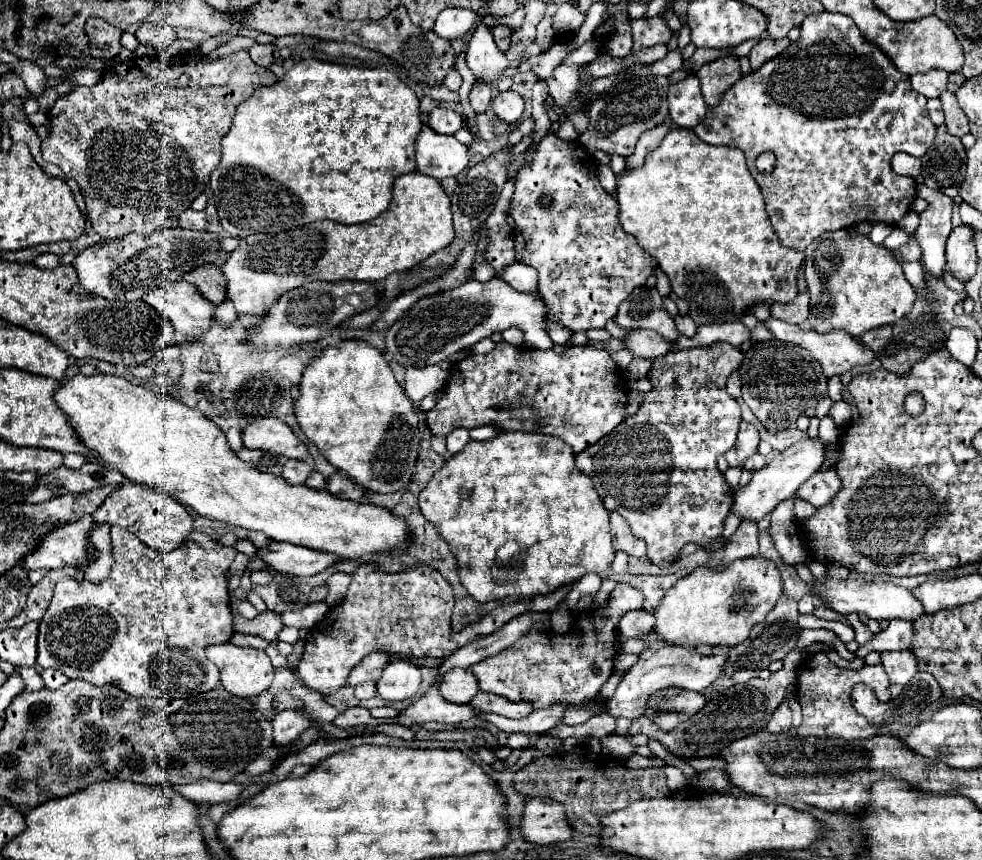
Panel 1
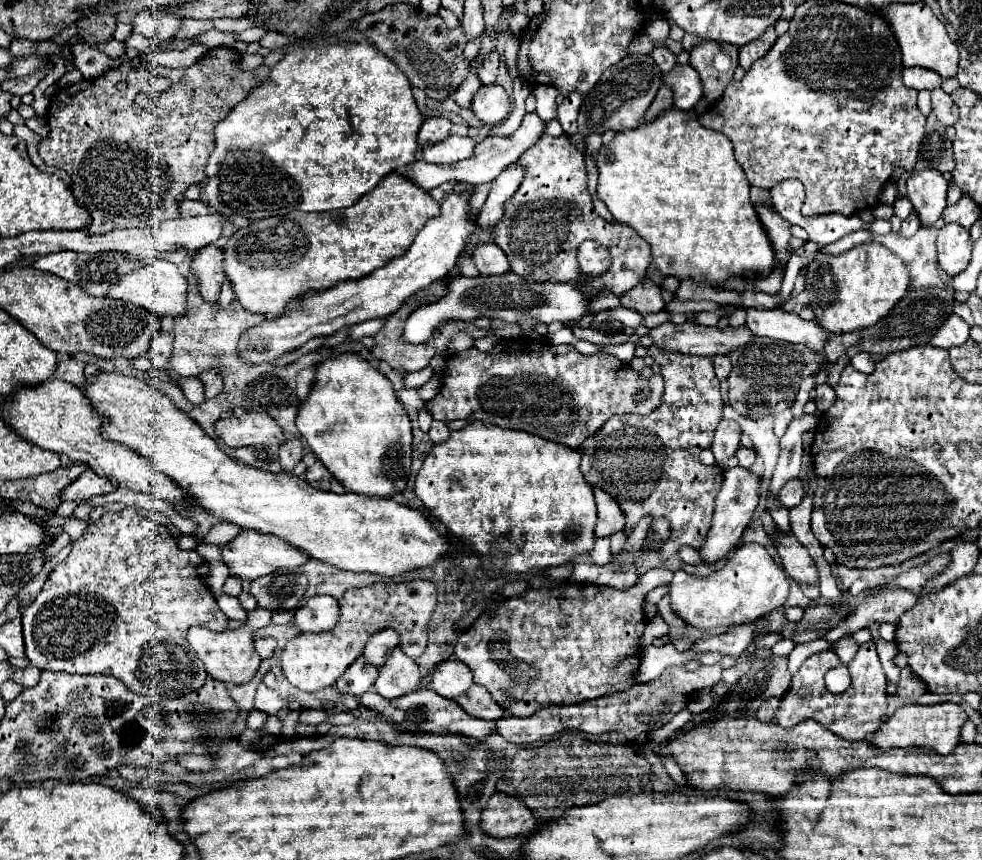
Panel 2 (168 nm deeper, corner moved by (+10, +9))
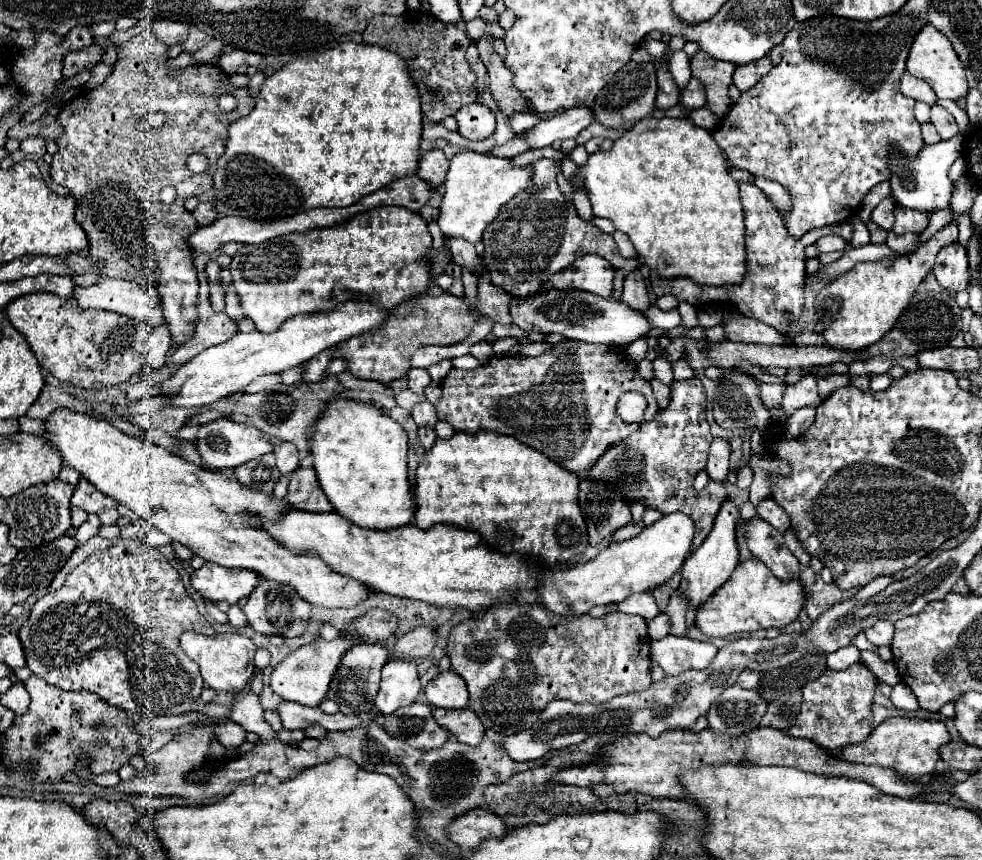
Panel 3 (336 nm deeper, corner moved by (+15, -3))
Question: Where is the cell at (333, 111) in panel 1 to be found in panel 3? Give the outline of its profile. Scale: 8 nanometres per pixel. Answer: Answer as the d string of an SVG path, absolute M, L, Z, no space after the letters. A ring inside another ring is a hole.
M342 41L330 51L324 51L324 53L312 55L312 57L298 57L288 65L284 65L282 69L274 71L260 87L260 93L256 97L256 105L254 105L252 113L230 125L226 151L218 157L218 161L216 161L218 169L212 177L214 179L214 207L216 207L218 215L222 215L222 217L238 215L238 217L256 219L256 221L272 221L272 219L284 219L290 215L298 215L302 211L310 211L316 207L354 205L362 197L378 191L380 187L386 187L392 181L416 171L418 157L420 157L420 135L422 135L420 97L416 91L416 83L412 83L412 79L408 75L408 67L404 67L404 61L380 45Z

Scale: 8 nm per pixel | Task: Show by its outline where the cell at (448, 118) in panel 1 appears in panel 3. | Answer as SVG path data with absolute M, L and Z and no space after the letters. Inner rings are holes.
M428 149L420 155L416 175L420 179L426 179L434 189L440 189L440 185L444 183L446 171L448 171L448 159L442 149Z

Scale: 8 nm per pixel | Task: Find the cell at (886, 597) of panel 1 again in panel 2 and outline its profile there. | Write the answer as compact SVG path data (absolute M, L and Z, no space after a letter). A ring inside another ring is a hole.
M777 531L775 539L775 549L777 557L781 559L787 575L797 581L797 583L817 583L817 567L813 559L809 557L809 551L801 547L801 543L795 539L791 533L781 533Z

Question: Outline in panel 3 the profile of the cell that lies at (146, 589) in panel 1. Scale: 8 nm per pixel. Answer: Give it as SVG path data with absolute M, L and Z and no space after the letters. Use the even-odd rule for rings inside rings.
M118 537L112 547L104 549L104 551L96 551L92 553L88 559L84 559L74 571L70 571L70 575L66 577L64 585L54 591L54 593L48 593L46 597L38 599L36 605L32 607L30 611L30 617L28 621L18 629L18 637L20 637L20 643L24 647L24 657L26 657L26 665L28 669L44 679L48 685L56 685L64 691L92 691L96 695L100 695L104 701L116 705L116 707L122 707L126 709L128 713L134 713L134 715L140 715L144 719L150 719L150 717L158 717L158 715L184 715L184 713L190 713L194 711L196 707L196 701L200 697L200 691L202 691L202 677L200 677L200 671L198 671L198 665L188 657L184 655L184 651L180 649L178 645L178 639L184 631L196 631L196 633L202 633L202 635L214 635L214 627L204 619L204 615L200 614L194 599L188 595L182 579L180 579L180 573L176 567L172 567L172 563L166 559L166 557L160 557L160 551L142 543L140 539L126 539L126 537Z

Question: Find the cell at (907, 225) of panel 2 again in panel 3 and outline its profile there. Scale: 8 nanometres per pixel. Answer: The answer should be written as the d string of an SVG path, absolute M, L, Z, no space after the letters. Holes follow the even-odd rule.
M896 207L896 221L894 221L894 231L898 233L898 235L902 235L902 233L922 233L924 231L924 227L928 225L928 219L930 219L930 215L924 215L924 213L920 213L920 211L912 211L912 209L906 209L906 207Z

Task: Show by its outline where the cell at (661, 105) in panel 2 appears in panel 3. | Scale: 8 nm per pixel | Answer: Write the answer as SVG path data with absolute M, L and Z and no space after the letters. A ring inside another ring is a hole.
M662 63L658 67L658 97L656 97L656 109L660 111L668 111L674 105L678 105L678 97L680 97L680 89L674 83L674 79L670 77L666 63Z

